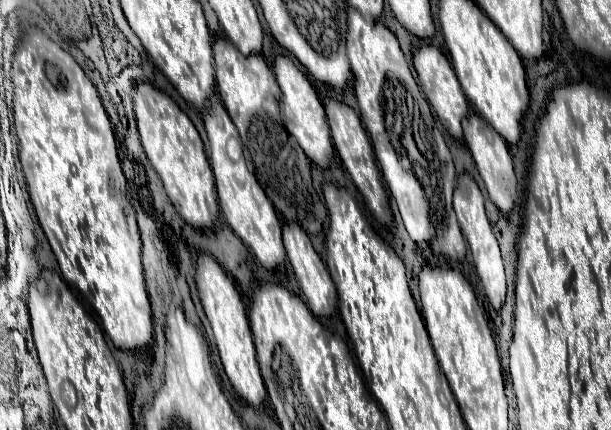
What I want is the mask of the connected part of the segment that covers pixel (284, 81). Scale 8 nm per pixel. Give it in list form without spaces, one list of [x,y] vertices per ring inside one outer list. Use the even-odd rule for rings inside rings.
[[[284,55],[276,57],[276,61],[274,61],[274,75],[276,75],[276,81],[278,81],[280,91],[282,91],[280,109],[282,109],[282,119],[284,119],[284,125],[288,129],[288,133],[298,139],[300,147],[304,149],[304,153],[316,165],[328,167],[328,161],[330,161],[330,155],[332,155],[334,147],[332,147],[332,137],[330,137],[330,129],[328,129],[328,123],[326,123],[324,107],[322,107],[322,103],[320,103],[312,83],[296,67],[296,63],[290,57],[284,57]]]

